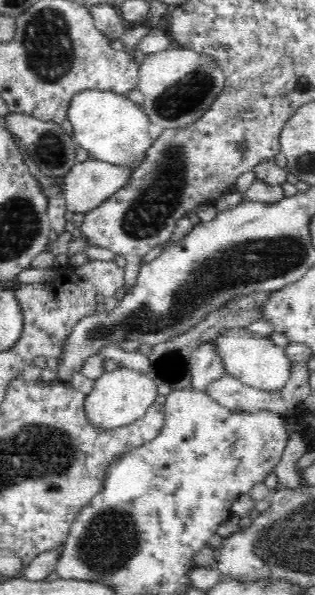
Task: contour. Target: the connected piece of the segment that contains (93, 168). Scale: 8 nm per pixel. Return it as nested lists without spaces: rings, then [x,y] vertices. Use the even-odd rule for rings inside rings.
[[[87,159],[76,162],[63,177],[66,210],[86,213],[99,206],[127,182],[131,168],[113,166],[106,162]]]

